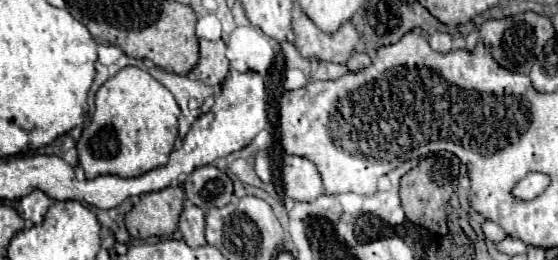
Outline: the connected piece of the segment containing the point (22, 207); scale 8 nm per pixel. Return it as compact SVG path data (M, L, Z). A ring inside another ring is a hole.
M32 191L30 195L26 195L26 197L22 197L18 201L16 209L18 209L18 213L20 213L20 217L24 221L40 225L44 221L44 217L46 217L46 211L48 211L50 205L52 205L52 199L46 193Z

